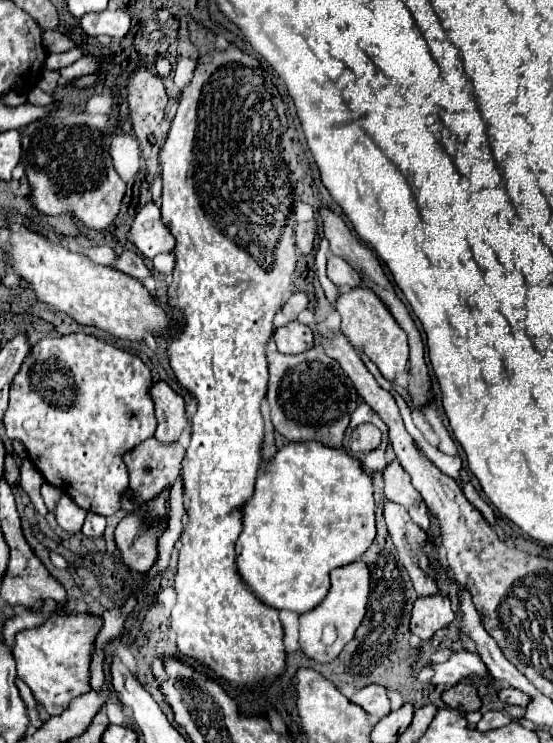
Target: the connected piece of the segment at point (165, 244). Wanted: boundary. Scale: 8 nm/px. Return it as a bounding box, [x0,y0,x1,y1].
[130,202,174,258]

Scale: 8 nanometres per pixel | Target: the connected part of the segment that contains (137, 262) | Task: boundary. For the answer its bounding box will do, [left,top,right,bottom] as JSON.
[114,250,150,280]

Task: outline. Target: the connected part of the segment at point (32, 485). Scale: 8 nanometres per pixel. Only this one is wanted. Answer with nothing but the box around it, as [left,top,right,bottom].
[20,458,48,516]

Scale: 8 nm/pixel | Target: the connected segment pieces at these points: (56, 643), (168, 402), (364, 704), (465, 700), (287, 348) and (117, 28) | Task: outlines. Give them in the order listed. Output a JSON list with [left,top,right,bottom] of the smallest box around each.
[[12,614,100,716],[150,382,188,444],[350,684,390,718],[442,682,482,714],[274,320,314,354],[80,10,130,38]]

